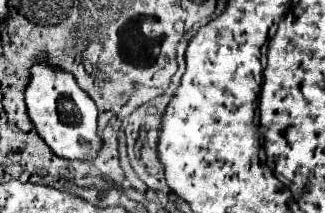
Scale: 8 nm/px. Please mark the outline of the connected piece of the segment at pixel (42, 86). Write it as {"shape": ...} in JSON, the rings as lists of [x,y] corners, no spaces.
{"shape":[[[41,54],[37,62],[29,68],[31,80],[25,88],[25,104],[29,118],[47,142],[47,146],[61,158],[67,160],[93,160],[101,148],[101,136],[97,134],[97,106],[95,102],[79,88],[75,76],[61,70],[59,66],[49,64],[47,54]]]}

